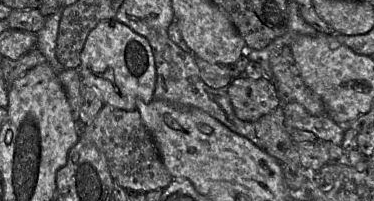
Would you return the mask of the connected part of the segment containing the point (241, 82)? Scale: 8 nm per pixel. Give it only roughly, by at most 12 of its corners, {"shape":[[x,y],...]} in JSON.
{"shape":[[266,77],[232,80],[236,116],[254,123],[282,105]]}

